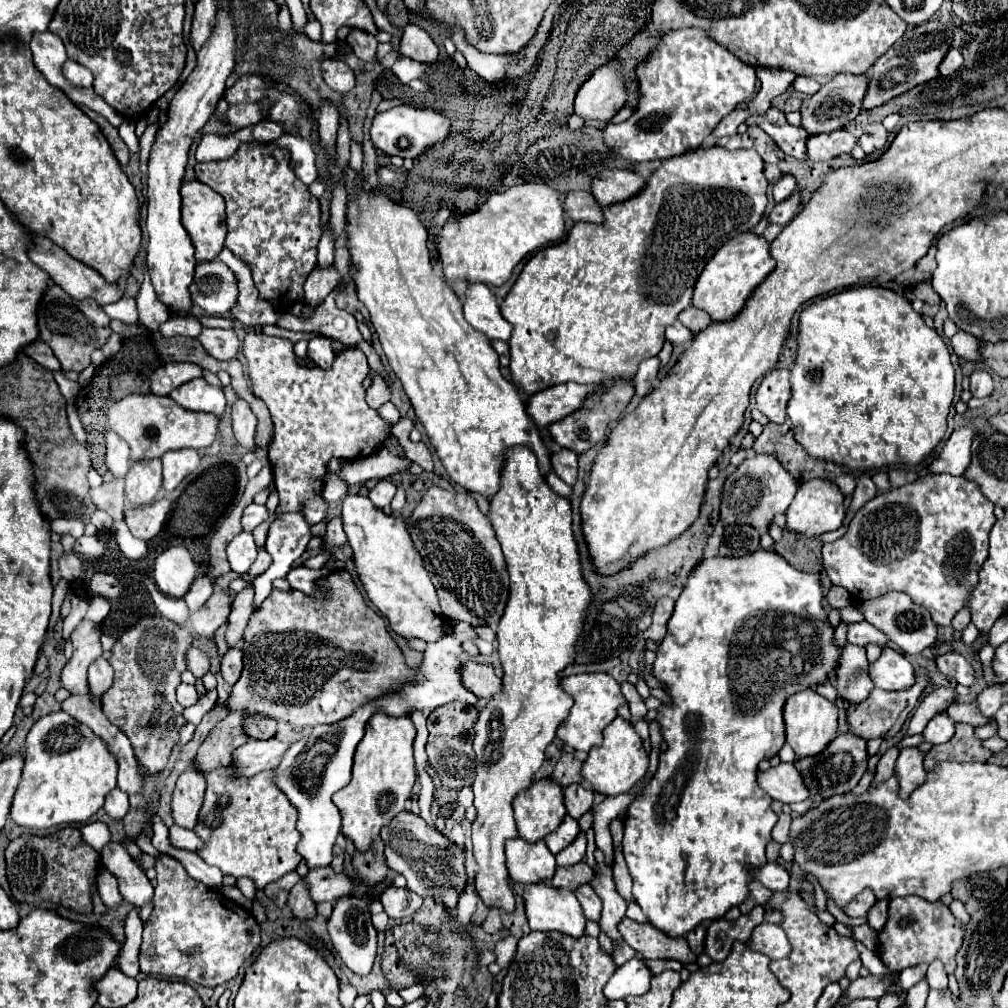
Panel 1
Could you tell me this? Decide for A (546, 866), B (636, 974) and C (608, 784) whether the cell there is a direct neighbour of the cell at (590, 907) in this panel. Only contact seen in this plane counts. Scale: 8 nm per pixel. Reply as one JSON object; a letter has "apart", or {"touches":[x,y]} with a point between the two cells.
{"A":"apart","B":"apart","C":"apart"}

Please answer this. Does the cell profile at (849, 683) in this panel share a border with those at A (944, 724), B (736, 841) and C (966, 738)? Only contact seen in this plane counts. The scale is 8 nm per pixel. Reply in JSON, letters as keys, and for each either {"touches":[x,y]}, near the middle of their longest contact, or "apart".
{"A":"apart","B":{"touches":[839,659]},"C":"apart"}

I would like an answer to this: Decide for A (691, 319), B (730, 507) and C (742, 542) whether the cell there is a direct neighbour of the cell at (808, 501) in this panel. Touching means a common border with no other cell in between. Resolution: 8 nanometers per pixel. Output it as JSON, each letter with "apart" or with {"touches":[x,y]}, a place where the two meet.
{"A":"apart","B":{"touches":[792,499]},"C":"apart"}

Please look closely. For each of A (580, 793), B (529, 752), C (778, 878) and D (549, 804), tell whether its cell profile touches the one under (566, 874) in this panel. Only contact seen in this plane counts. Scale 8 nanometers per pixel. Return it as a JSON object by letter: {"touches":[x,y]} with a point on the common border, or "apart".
{"A":"apart","B":"apart","C":"apart","D":"apart"}

